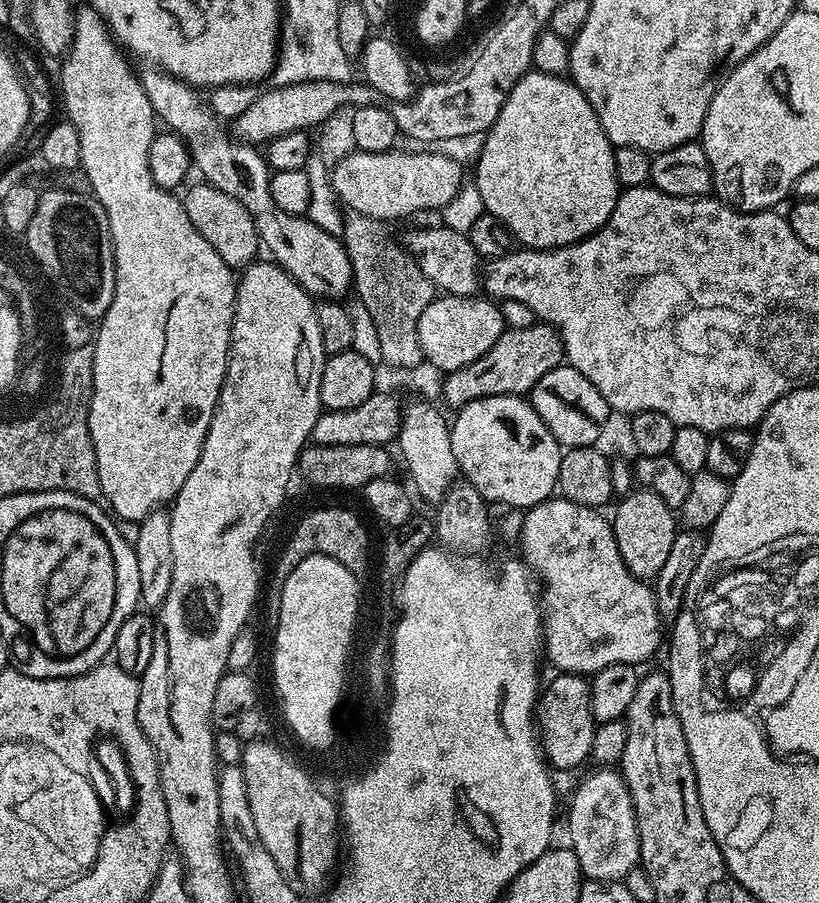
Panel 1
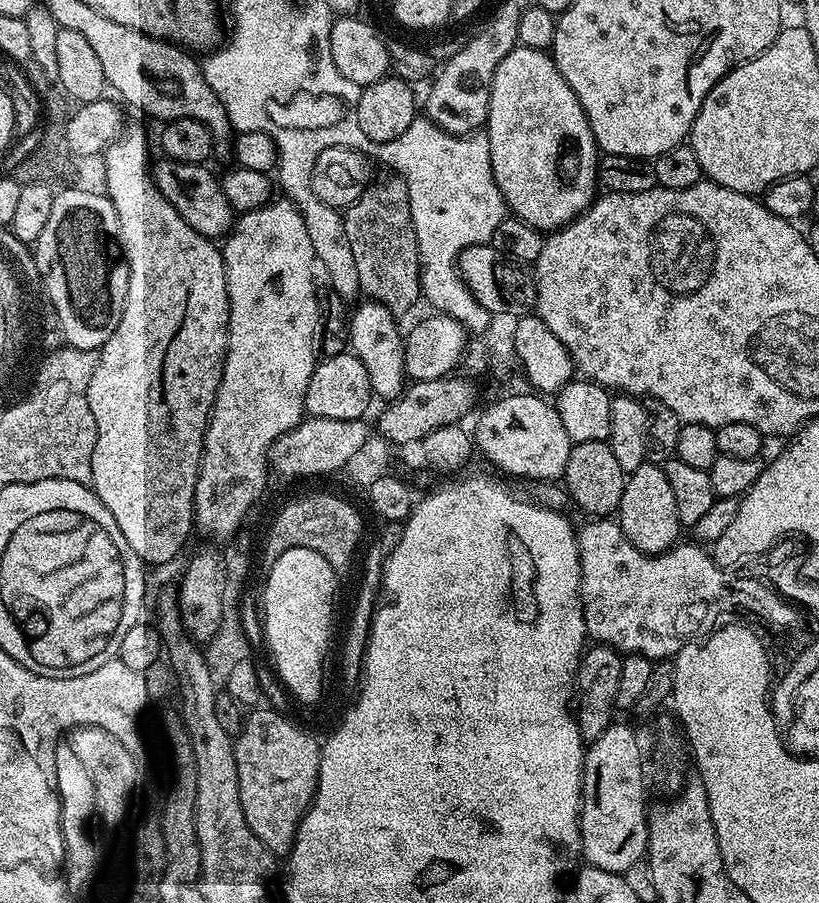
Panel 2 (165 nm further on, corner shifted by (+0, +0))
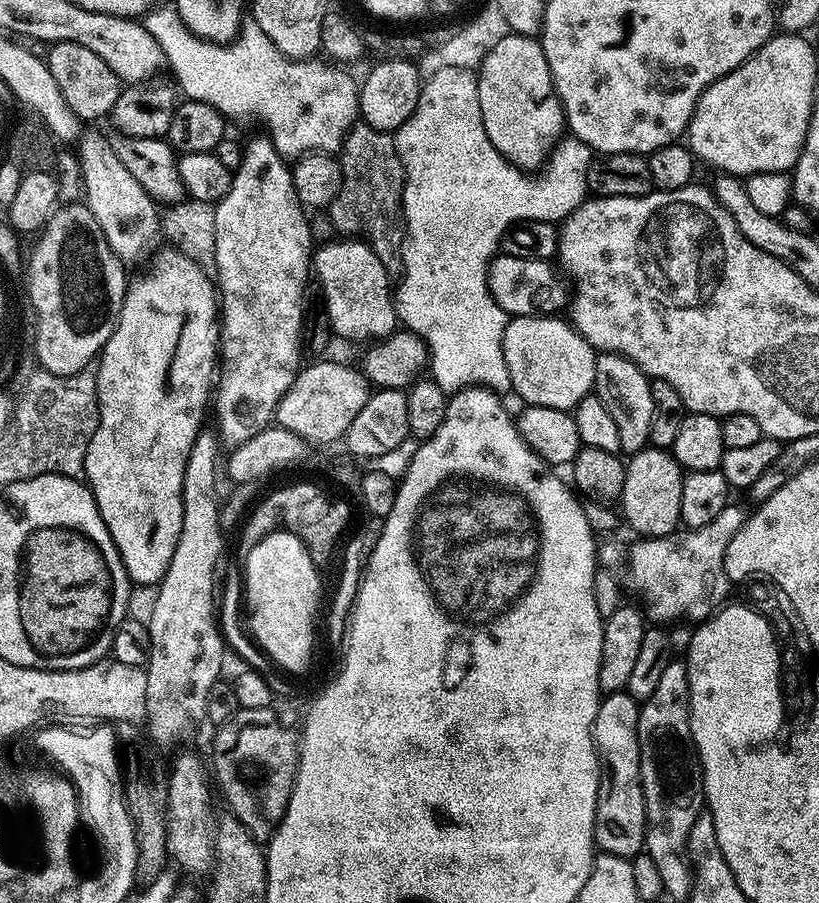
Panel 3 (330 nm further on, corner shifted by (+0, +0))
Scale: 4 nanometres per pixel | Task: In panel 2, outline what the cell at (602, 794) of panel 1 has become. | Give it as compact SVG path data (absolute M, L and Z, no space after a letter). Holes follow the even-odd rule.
M613 722L608 725L608 729L598 739L587 745L584 754L584 792L580 795L580 851L583 859L591 867L601 868L602 870L610 870L621 874L630 870L630 866L634 866L640 860L645 859L648 850L648 814L649 809L644 808L644 756L640 753L640 744L636 741L636 732L628 724Z

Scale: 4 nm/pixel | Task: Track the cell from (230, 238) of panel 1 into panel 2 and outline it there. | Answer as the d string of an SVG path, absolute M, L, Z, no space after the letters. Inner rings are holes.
M160 158L151 169L156 188L168 199L170 206L178 210L178 214L198 234L209 238L223 237L234 223L234 213L230 202L226 202L226 194L220 188L217 173L212 173L204 164L183 164L177 160Z

